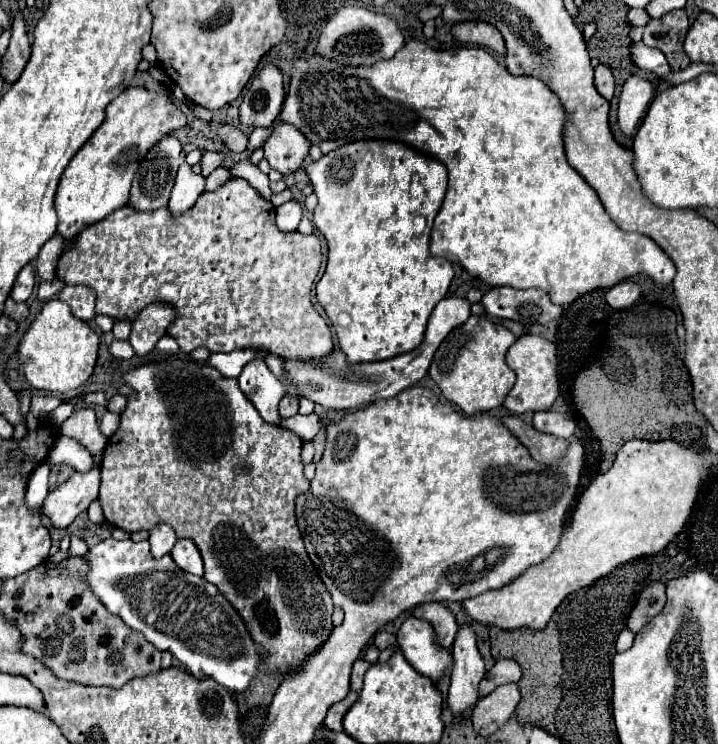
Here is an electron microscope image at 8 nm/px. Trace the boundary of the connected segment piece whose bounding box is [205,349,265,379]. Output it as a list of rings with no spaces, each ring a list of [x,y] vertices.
[[[245,349],[245,351],[233,351],[233,353],[213,353],[205,363],[207,363],[209,367],[217,369],[223,377],[233,379],[233,377],[239,377],[241,369],[243,369],[249,361],[253,361],[253,359],[257,359],[257,357],[265,357],[265,355]]]

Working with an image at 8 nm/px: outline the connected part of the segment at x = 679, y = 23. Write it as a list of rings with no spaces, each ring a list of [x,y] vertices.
[[[675,9],[659,19],[649,19],[643,33],[643,43],[657,47],[665,53],[673,71],[685,69],[691,61],[683,51],[683,39],[689,29],[689,19],[685,9]]]

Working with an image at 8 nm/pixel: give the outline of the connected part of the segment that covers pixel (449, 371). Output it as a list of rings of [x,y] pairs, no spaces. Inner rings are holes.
[[[469,317],[443,339],[429,367],[429,375],[439,385],[443,397],[455,403],[467,417],[491,411],[503,405],[515,385],[515,373],[505,363],[505,353],[513,343],[515,335],[503,325],[485,317]]]

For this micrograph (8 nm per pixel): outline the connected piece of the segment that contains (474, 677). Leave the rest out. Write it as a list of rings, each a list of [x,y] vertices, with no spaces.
[[[469,623],[459,625],[459,633],[453,643],[453,673],[449,685],[449,707],[455,717],[459,717],[467,707],[473,707],[479,699],[477,687],[485,675],[485,665],[477,649],[475,631]]]

